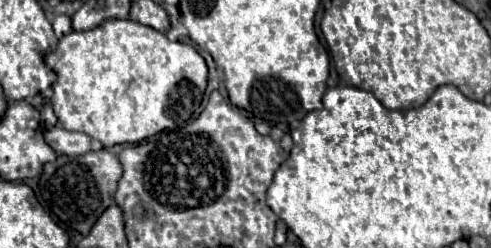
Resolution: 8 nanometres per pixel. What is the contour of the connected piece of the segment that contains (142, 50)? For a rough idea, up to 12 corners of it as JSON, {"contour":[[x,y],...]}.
{"contour":[[130,19],[46,63],[62,127],[106,149],[182,127],[208,77]]}

